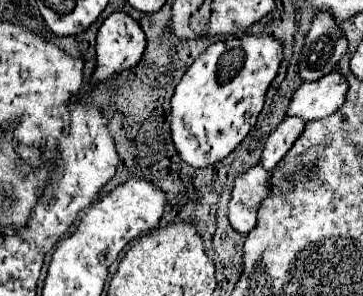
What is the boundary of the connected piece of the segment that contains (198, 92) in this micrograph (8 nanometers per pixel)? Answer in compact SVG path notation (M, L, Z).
M245 33L211 43L187 69L171 101L171 133L177 153L191 167L225 159L255 125L265 93L283 61L283 45L269 33Z

